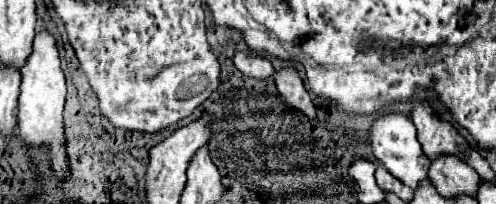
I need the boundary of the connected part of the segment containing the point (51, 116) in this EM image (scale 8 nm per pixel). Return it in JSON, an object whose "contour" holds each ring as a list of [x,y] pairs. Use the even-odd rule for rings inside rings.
{"contour":[[[38,29],[32,43],[32,53],[26,59],[26,65],[22,71],[22,85],[20,85],[20,107],[18,107],[18,127],[20,137],[28,145],[46,145],[52,153],[52,169],[58,175],[58,181],[68,177],[68,161],[66,161],[66,143],[64,143],[64,123],[62,123],[62,111],[64,111],[64,97],[66,97],[66,85],[64,85],[64,71],[58,57],[58,45],[50,31]]]}

